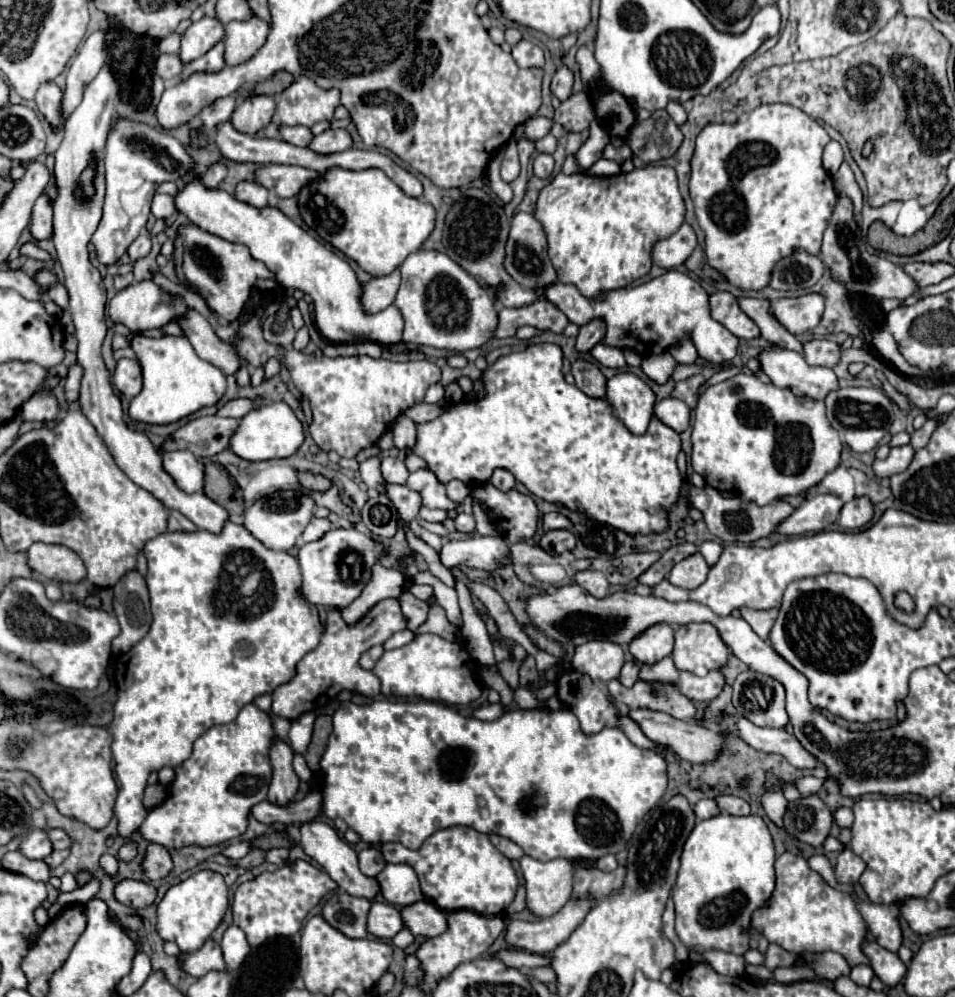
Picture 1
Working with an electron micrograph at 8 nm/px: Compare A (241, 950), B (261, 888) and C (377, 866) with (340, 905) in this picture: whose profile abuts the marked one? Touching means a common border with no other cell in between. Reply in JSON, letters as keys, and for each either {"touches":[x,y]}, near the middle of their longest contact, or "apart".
{"A":"apart","B":{"touches":[327,896]},"C":"apart"}

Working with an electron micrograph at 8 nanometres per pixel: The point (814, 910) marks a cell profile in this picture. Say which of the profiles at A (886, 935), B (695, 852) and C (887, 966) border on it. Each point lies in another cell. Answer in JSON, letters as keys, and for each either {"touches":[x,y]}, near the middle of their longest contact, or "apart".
{"A":{"touches":[862,916]},"B":{"touches":[768,897]},"C":{"touches":[863,952]}}

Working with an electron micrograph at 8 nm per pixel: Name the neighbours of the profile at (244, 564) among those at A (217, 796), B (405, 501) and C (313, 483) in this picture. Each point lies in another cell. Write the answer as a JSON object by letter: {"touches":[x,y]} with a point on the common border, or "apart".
{"A":{"touches":[210,728]},"B":"apart","C":"apart"}

